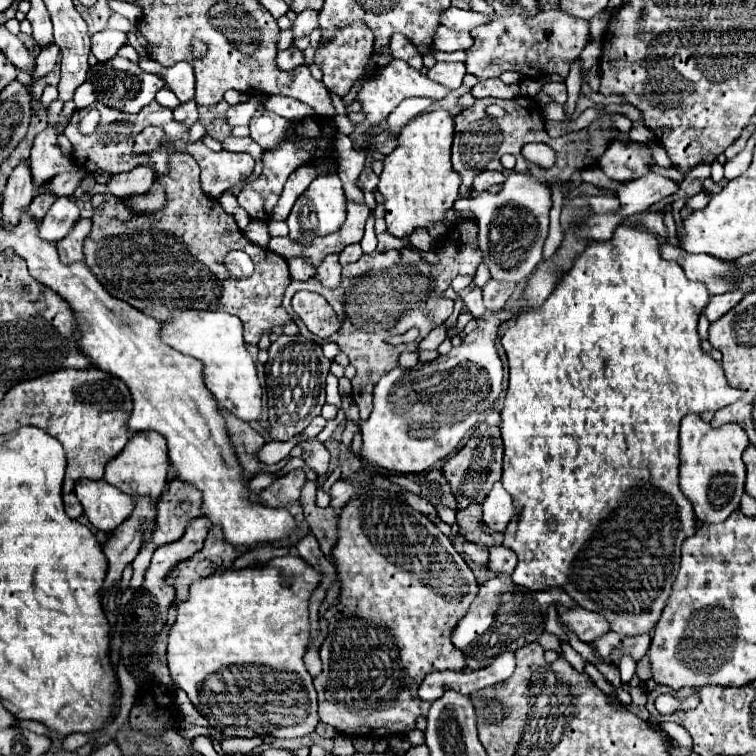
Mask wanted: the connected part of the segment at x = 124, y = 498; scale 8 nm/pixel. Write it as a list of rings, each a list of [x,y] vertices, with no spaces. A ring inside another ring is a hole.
[[[105,480],[77,482],[75,494],[89,522],[103,532],[115,530],[133,510],[133,498],[119,488],[109,486]]]

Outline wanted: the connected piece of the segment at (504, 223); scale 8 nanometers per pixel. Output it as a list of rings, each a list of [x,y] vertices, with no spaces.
[[[511,174],[499,192],[481,192],[471,200],[457,200],[455,210],[475,216],[479,226],[479,250],[493,280],[517,284],[533,274],[541,260],[549,228],[551,188],[547,184],[525,174]]]

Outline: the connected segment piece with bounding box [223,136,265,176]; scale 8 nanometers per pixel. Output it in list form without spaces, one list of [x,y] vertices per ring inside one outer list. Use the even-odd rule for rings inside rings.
[[[229,136],[223,140],[223,150],[229,150],[229,152],[249,152],[253,158],[255,158],[255,174],[259,176],[263,166],[261,166],[261,156],[263,156],[263,148],[253,140],[253,138],[235,138],[235,136]]]

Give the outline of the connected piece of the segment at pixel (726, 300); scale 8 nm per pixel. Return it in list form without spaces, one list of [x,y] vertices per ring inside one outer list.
[[[727,292],[723,296],[711,296],[707,308],[705,308],[705,316],[709,322],[717,322],[723,314],[727,314],[741,298],[745,296],[745,292]]]

